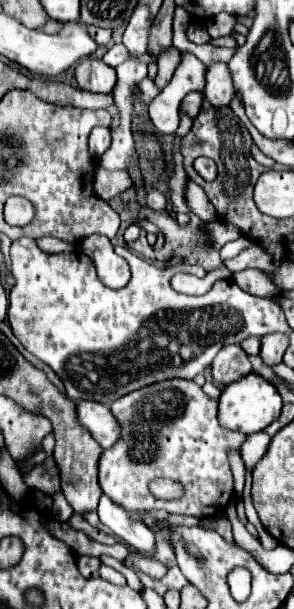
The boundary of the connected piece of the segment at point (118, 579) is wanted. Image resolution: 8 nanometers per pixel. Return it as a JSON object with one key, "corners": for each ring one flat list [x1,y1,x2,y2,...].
{"corners":[[101,566,101,578,103,580,107,580,107,582,111,582,111,584,117,584,117,586,123,586,125,584,125,576,121,574,121,572,117,572,117,570,113,570,113,568,107,568,107,566]]}

